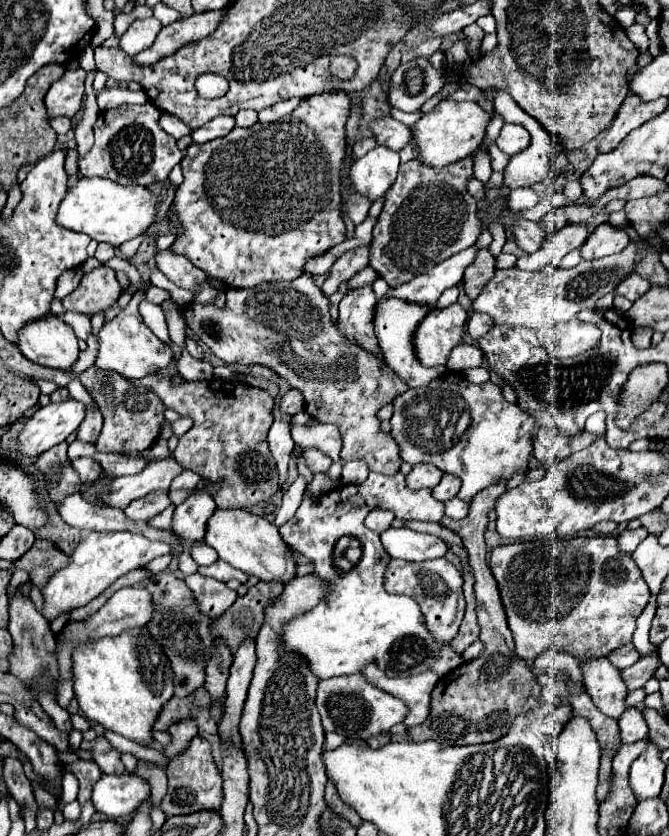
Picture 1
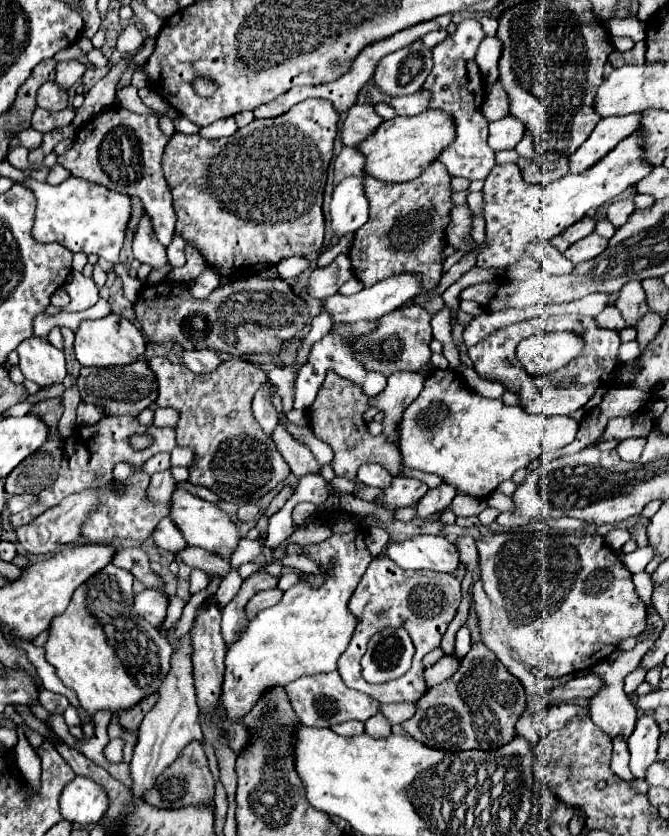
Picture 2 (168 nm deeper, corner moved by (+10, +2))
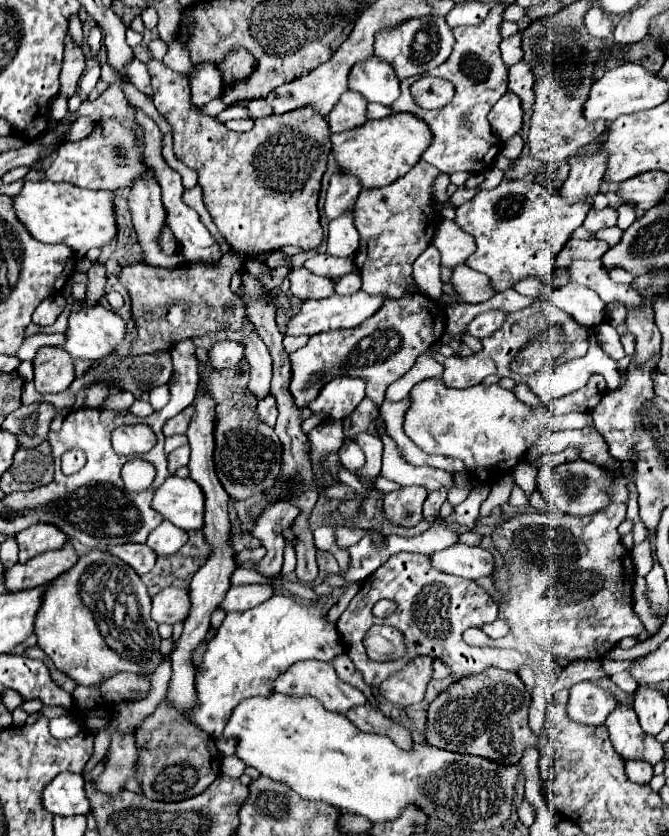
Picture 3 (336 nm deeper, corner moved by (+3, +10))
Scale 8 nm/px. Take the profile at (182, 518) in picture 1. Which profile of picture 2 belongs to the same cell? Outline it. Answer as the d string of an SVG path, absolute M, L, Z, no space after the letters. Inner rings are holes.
M165 516L165 518L157 524L157 528L155 528L155 532L153 532L153 538L155 538L155 544L157 544L159 548L169 550L169 552L177 552L177 550L181 550L181 548L187 546L181 530L177 528L177 524L173 522L171 516Z

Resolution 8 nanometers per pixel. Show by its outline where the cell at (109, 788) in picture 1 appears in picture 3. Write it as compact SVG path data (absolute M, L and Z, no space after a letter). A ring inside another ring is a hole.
M62 772L42 792L42 808L54 816L88 814L88 798L80 774Z

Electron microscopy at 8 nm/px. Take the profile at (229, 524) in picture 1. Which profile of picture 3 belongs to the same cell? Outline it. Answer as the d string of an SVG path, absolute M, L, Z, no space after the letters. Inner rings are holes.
M176 474L166 478L164 484L154 490L150 504L166 520L186 532L202 528L204 494L192 478L178 478Z

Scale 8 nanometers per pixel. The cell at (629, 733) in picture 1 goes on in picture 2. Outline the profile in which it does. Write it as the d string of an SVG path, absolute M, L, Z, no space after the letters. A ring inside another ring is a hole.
M623 736L613 740L613 758L611 758L611 770L623 778L623 780L633 780L633 774L627 768L629 764L629 750L627 750L627 742L623 740Z

